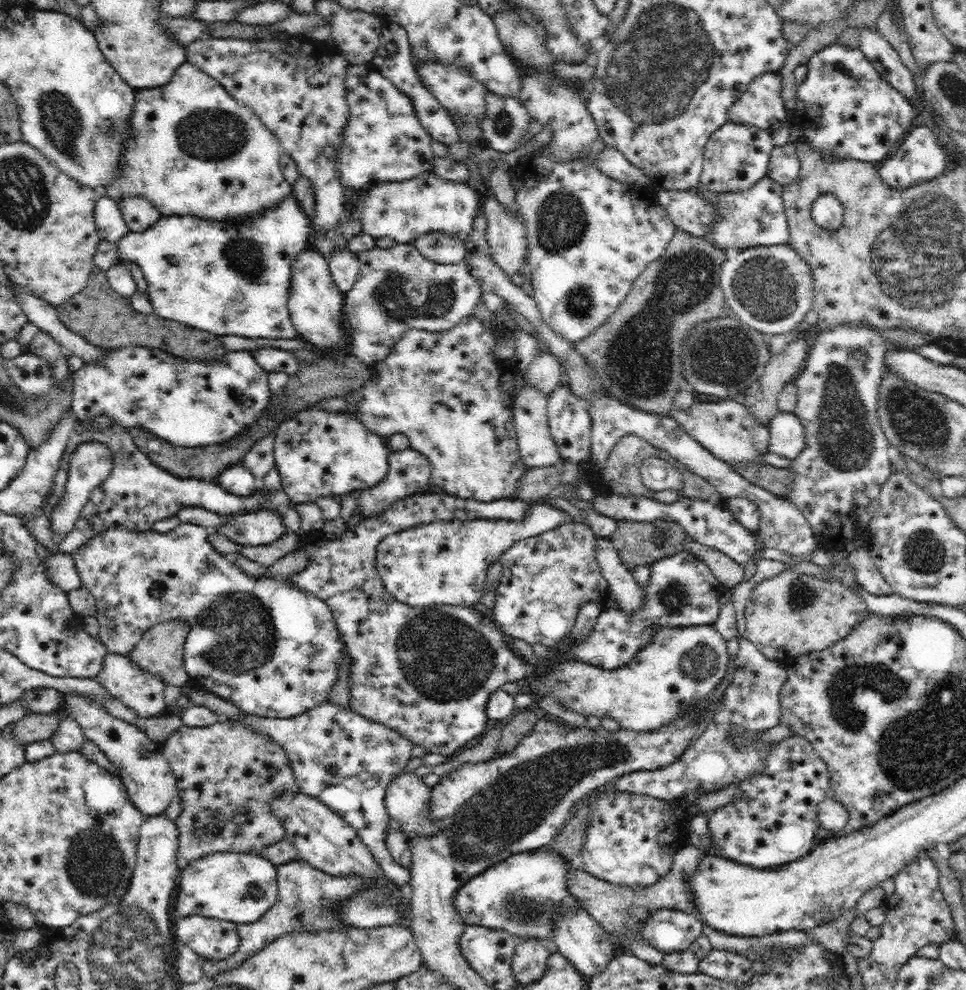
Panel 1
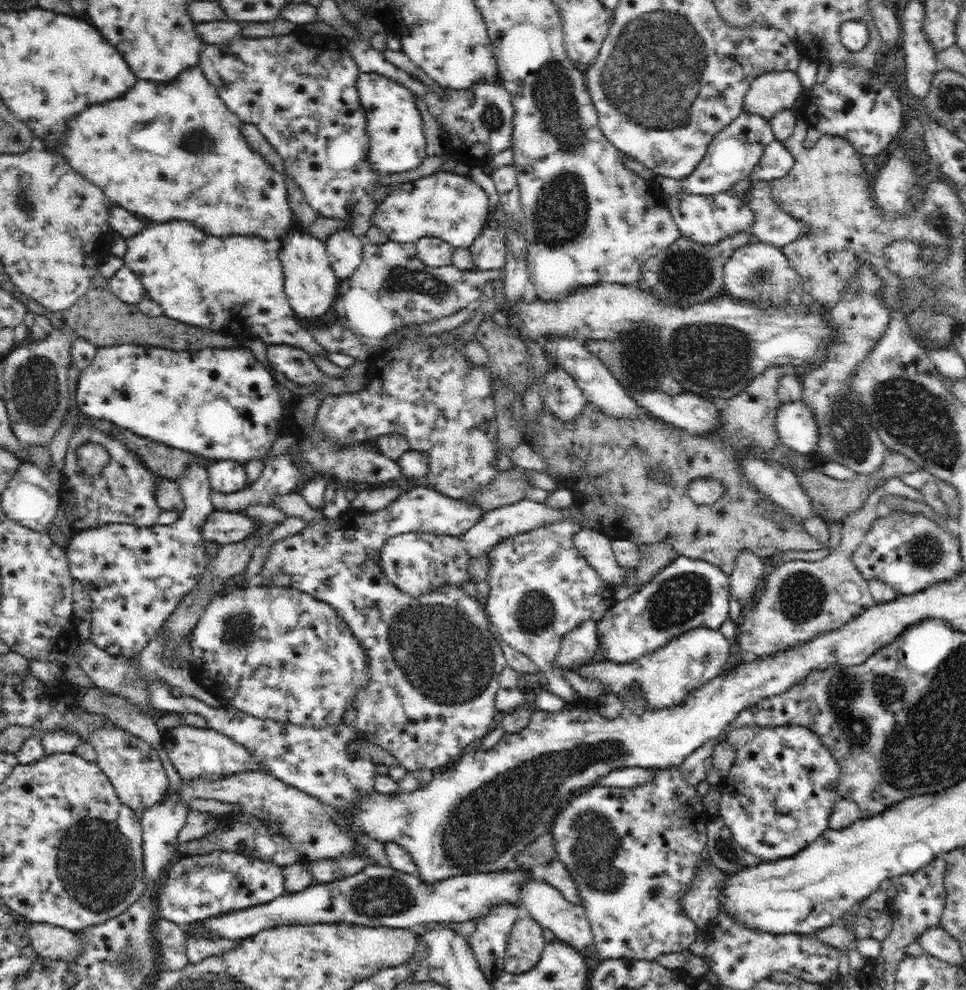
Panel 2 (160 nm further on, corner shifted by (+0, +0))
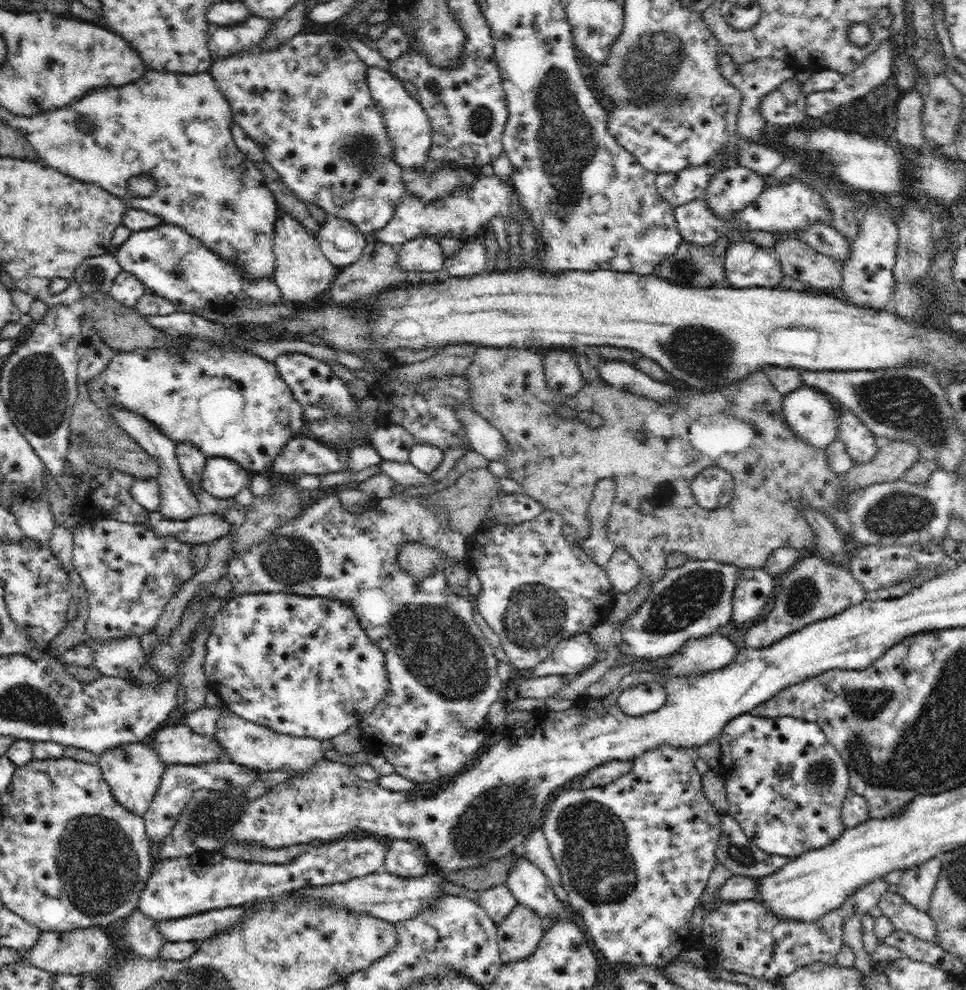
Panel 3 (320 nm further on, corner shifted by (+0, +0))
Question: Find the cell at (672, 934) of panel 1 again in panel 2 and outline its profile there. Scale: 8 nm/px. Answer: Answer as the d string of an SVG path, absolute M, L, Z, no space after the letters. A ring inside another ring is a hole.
M678 765L667 766L663 769L651 769L651 772L653 775L640 786L618 788L596 785L588 788L585 793L568 801L568 808L560 812L550 830L555 840L557 857L566 866L569 874L573 876L581 904L588 915L598 960L632 958L634 960L658 961L664 954L681 953L684 950L689 950L694 939L702 935L695 922L690 920L685 910L682 909L682 903L678 898L686 894L692 880L696 878L696 864L700 862L700 854L702 854L704 846L707 846L706 827L712 817L705 813L703 803L698 798L696 787L686 781Z

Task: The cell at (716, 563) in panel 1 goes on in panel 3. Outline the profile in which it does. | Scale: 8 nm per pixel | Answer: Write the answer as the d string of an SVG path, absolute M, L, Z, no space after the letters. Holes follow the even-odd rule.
M476 345L476 352L472 364L468 366L465 377L468 379L468 394L471 406L477 413L480 413L490 424L502 433L508 445L508 452L504 455L503 462L506 464L509 478L518 482L524 487L524 493L541 502L546 509L555 510L564 517L564 522L576 530L575 535L579 540L584 540L589 536L589 520L587 510L593 497L595 484L600 480L612 478L615 481L615 497L612 505L612 542L616 548L623 548L640 565L642 577L649 580L649 584L656 584L662 578L666 568L666 557L676 551L688 555L689 560L709 560L724 564L733 564L741 569L763 568L770 556L770 553L777 548L790 547L796 550L810 548L813 545L815 536L810 524L804 517L804 507L813 508L818 512L830 515L835 509L834 504L840 501L840 489L845 481L844 474L838 474L830 469L828 465L828 455L826 452L831 448L820 449L806 443L802 437L798 437L786 426L782 412L783 394L772 384L769 376L763 369L750 373L748 376L737 380L734 384L724 386L717 391L706 392L706 394L696 394L696 390L684 387L682 384L676 385L675 393L666 402L658 403L652 399L640 398L628 391L620 391L608 383L584 383L581 389L572 398L568 399L564 395L558 395L550 390L546 382L543 371L543 357L526 348L492 348ZM560 404L571 407L577 412L577 417L564 419L554 411ZM719 466L732 474L734 480L734 494L726 506L708 510L698 506L691 483L694 478L706 467Z

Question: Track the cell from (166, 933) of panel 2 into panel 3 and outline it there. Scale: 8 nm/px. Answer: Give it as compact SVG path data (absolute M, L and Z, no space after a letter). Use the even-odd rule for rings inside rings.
M136 909L111 926L115 927L115 938L119 938L127 951L150 960L162 959L162 945L165 942L157 929L157 921L148 918L140 909Z

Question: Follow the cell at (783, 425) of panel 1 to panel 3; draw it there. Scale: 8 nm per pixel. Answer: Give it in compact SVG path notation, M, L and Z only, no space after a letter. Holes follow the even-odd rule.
M808 385L799 386L796 390L783 395L782 412L786 426L806 443L820 449L831 448L836 445L838 434L838 415L836 415L836 401L827 393Z

